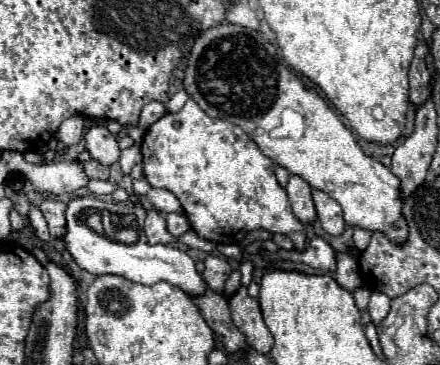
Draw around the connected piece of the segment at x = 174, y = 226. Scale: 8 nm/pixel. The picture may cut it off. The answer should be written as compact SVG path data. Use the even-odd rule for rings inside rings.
M167 213L165 215L165 221L167 221L167 229L173 237L181 237L187 229L189 229L189 221L187 217L179 215L179 213Z

